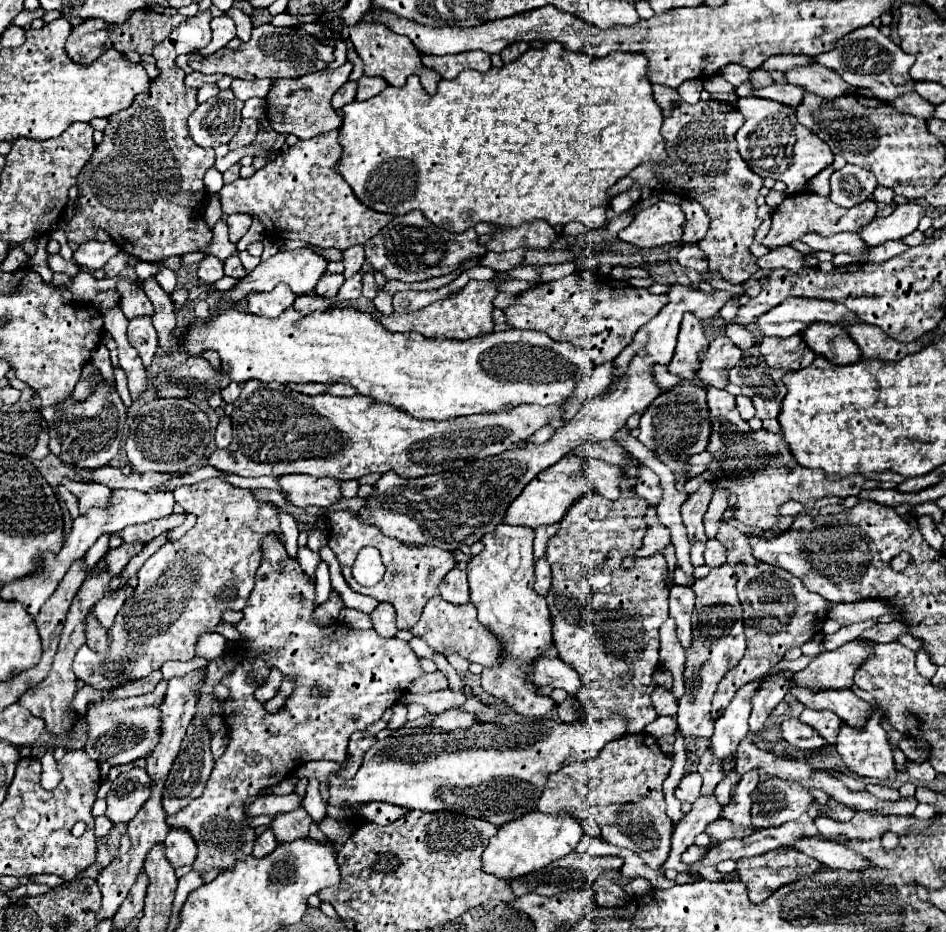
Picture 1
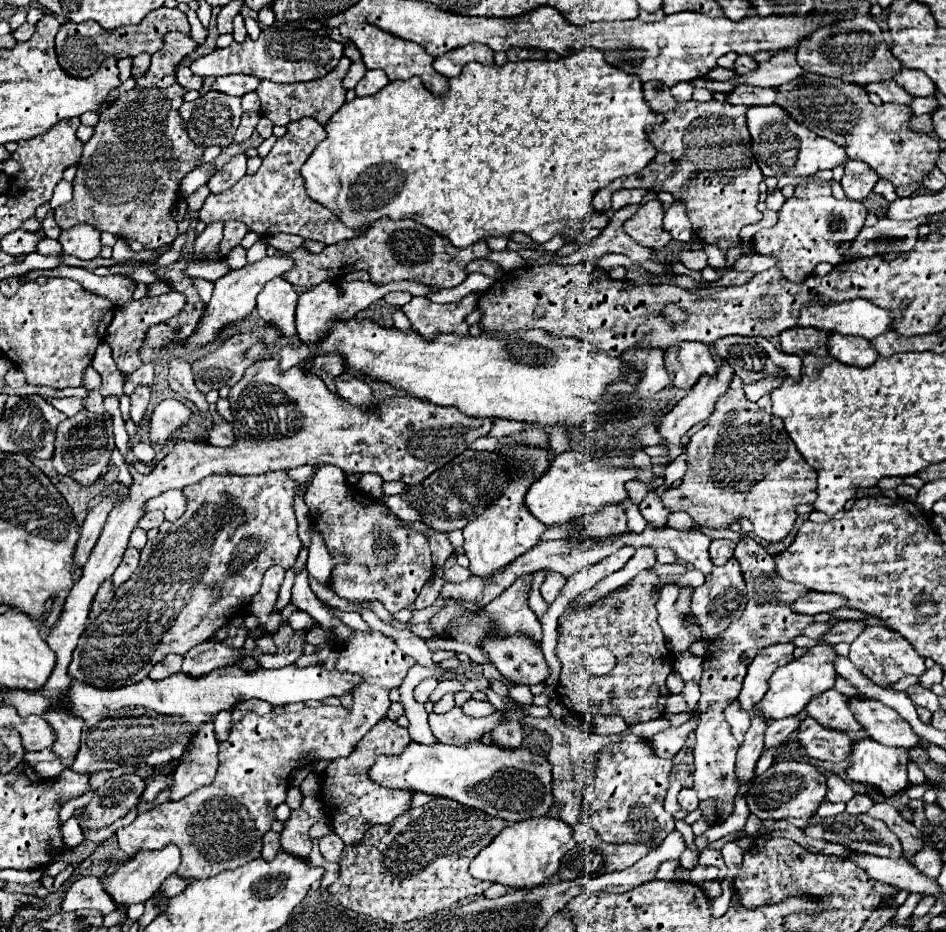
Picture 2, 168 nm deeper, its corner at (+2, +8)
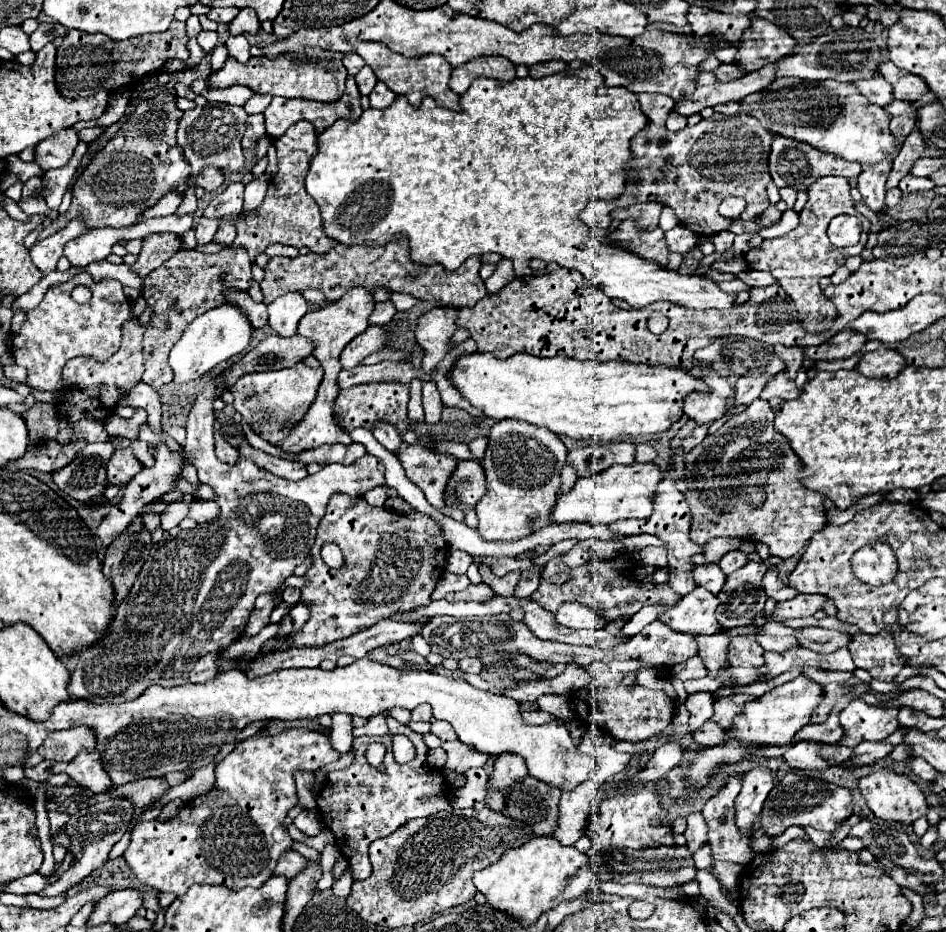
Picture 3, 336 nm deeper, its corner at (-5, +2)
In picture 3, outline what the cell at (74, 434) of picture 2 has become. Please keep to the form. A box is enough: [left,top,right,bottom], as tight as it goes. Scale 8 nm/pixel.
[53,442,115,502]

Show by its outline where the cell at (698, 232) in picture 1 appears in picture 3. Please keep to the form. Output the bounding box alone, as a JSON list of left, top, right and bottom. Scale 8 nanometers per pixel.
[665,224,697,254]

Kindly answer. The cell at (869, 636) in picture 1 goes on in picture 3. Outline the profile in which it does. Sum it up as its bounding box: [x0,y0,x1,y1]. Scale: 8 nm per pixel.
[795,628,847,654]

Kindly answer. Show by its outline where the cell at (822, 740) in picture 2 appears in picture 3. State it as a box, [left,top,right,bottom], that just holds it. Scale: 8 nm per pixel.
[855,740,893,764]

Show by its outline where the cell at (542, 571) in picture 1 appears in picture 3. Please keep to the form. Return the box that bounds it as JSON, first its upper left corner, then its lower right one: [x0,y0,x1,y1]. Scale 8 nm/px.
[555,602,607,630]

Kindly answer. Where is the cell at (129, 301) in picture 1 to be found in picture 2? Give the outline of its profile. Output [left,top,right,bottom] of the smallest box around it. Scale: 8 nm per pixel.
[106,292,186,372]

